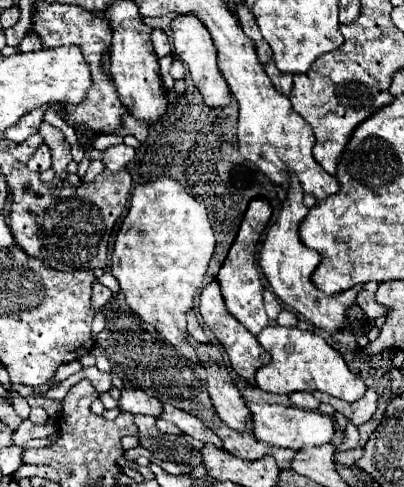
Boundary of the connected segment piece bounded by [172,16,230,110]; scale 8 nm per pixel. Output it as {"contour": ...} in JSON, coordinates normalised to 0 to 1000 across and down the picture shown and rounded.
{"contour":[[[436,33],[426,45],[426,82],[431,82],[431,107],[436,115],[465,136],[470,160],[480,168],[480,177],[495,185],[505,209],[540,226],[550,218],[559,218],[569,209],[569,181],[559,172],[559,164],[545,156],[540,144],[540,127],[535,127],[535,103],[520,78],[520,66],[510,62],[510,53],[485,37],[485,33]]]}

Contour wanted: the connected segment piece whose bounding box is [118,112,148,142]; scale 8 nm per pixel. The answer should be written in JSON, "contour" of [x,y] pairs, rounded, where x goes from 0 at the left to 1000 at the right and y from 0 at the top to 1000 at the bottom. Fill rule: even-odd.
{"contour":[[[312,230],[307,234],[307,242],[302,242],[302,263],[297,263],[297,271],[292,275],[302,275],[302,279],[332,279],[337,287],[356,287],[361,283],[361,275],[366,275],[366,255],[361,251],[351,251],[351,246],[337,246],[337,242],[327,242],[327,234],[322,230]]]}

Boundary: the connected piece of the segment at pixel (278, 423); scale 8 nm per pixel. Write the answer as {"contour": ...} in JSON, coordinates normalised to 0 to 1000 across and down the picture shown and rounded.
{"contour":[[[614,825],[619,850],[624,850],[624,891],[634,903],[693,916],[693,920],[723,920],[743,924],[748,916],[792,916],[812,912],[827,895],[827,867],[817,854],[802,854],[792,846],[748,842],[748,838],[708,838],[708,834],[678,834],[658,825]]]}

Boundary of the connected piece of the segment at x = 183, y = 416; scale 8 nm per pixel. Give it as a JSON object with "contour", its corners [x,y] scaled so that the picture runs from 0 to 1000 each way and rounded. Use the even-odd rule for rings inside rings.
{"contour":[[[401,830],[396,858],[431,867],[455,891],[465,891],[465,895],[475,895],[475,899],[485,899],[495,908],[515,908],[515,912],[530,912],[530,916],[550,920],[550,903],[515,875],[505,875],[485,854],[475,854],[465,846],[450,846],[426,830]]]}

